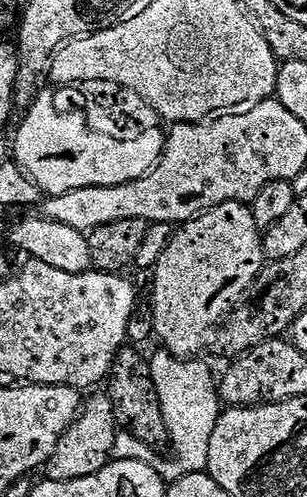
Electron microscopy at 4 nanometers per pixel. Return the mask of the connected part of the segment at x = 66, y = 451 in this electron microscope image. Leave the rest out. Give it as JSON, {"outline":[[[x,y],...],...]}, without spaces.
{"outline":[[[110,394],[95,395],[88,403],[86,400],[78,417],[69,425],[61,441],[57,441],[57,449],[53,449],[51,460],[45,464],[46,478],[76,479],[89,477],[98,471],[106,472],[107,464],[112,462],[116,454],[114,451],[115,438],[119,435],[118,422],[120,423],[120,420],[117,418],[115,402]]]}

